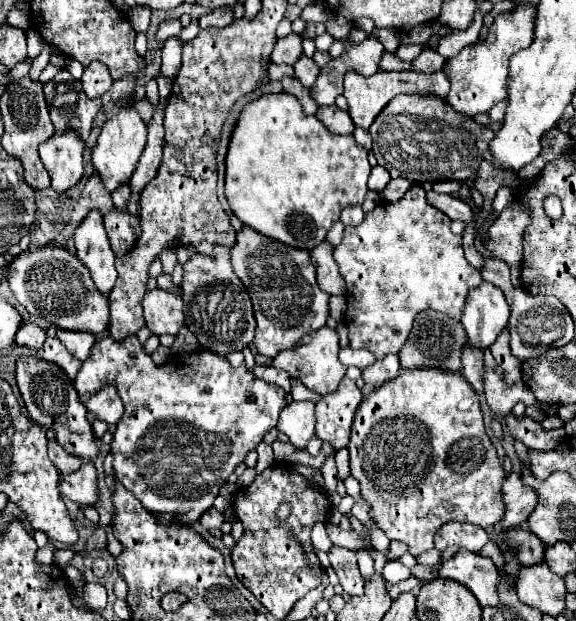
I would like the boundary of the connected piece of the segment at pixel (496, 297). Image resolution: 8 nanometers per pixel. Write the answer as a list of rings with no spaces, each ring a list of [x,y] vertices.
[[[481,282],[469,292],[461,324],[467,332],[467,344],[475,350],[487,350],[507,326],[507,302],[499,288]]]

